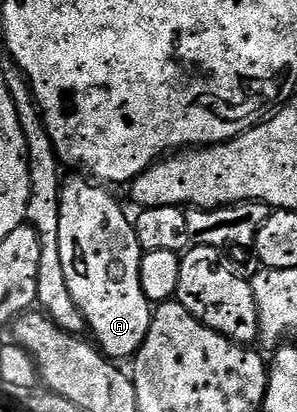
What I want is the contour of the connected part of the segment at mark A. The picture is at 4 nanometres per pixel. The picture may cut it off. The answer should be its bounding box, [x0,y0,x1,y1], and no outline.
[59,175,153,362]

